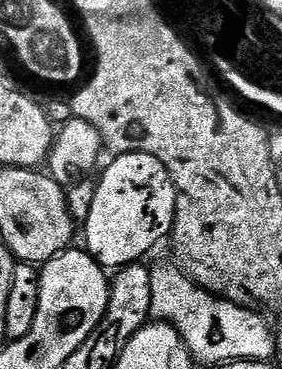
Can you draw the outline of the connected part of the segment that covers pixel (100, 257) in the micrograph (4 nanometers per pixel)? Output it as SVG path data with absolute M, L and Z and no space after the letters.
M148 153L114 155L96 183L92 213L88 213L85 250L103 269L121 269L145 260L145 255L174 230L178 191L168 169Z

